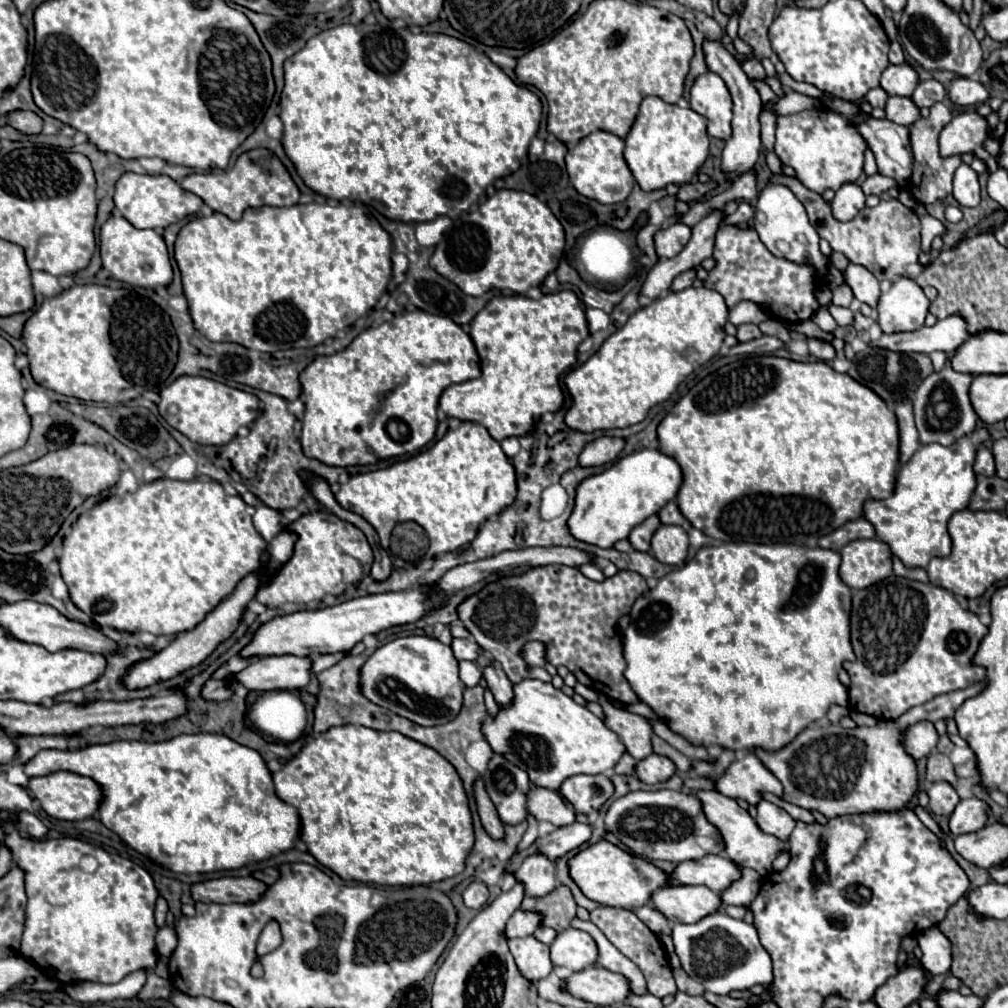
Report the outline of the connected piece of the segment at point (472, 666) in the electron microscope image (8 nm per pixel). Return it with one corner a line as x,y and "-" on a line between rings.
461,661
459,667
461,667
461,681
463,681
467,687
479,685
483,673
481,673
481,669
477,667
477,663
473,663
473,661

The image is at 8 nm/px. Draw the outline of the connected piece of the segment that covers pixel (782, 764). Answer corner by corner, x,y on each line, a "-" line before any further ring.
985,681
971,687
939,695
923,705
903,713
895,721
879,721
875,727
843,729
839,725
815,723
801,731
791,743
779,751
755,747
753,753
771,769
785,787
785,801
803,809
815,809
825,817
839,813
869,813
875,809
903,809
917,791
917,767
901,745
901,729
929,719
947,719
971,697
985,689

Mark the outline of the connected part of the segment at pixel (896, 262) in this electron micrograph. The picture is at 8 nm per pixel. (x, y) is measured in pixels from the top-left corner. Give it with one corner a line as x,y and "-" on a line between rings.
775,175
771,181
787,185
795,193
795,197
805,205
811,225
817,229
819,237
829,241
833,251
843,253
855,265
863,265
879,281
887,281
887,279
893,281
895,277
905,275
907,265
917,263
919,253
921,253
921,235
919,235
921,227
919,227
919,219
917,219
915,211
907,209
897,199
881,201
877,207
865,207
851,221
843,223
843,221
837,221
833,217
831,205
821,195
811,193
809,189
805,189
795,177

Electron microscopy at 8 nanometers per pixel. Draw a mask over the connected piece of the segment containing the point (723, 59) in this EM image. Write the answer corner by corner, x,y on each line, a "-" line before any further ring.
707,41
707,45
703,49
705,49
709,69
725,81
725,85
729,87
731,97
733,97
733,135
725,143
725,149
721,155
721,169
727,173
729,181
737,181
739,175
747,173
757,163
757,157
761,153
761,137
759,137
761,97
759,97
757,89
751,85
745,71
741,69
741,63
735,59
733,53
729,53
725,49
725,45
721,41

